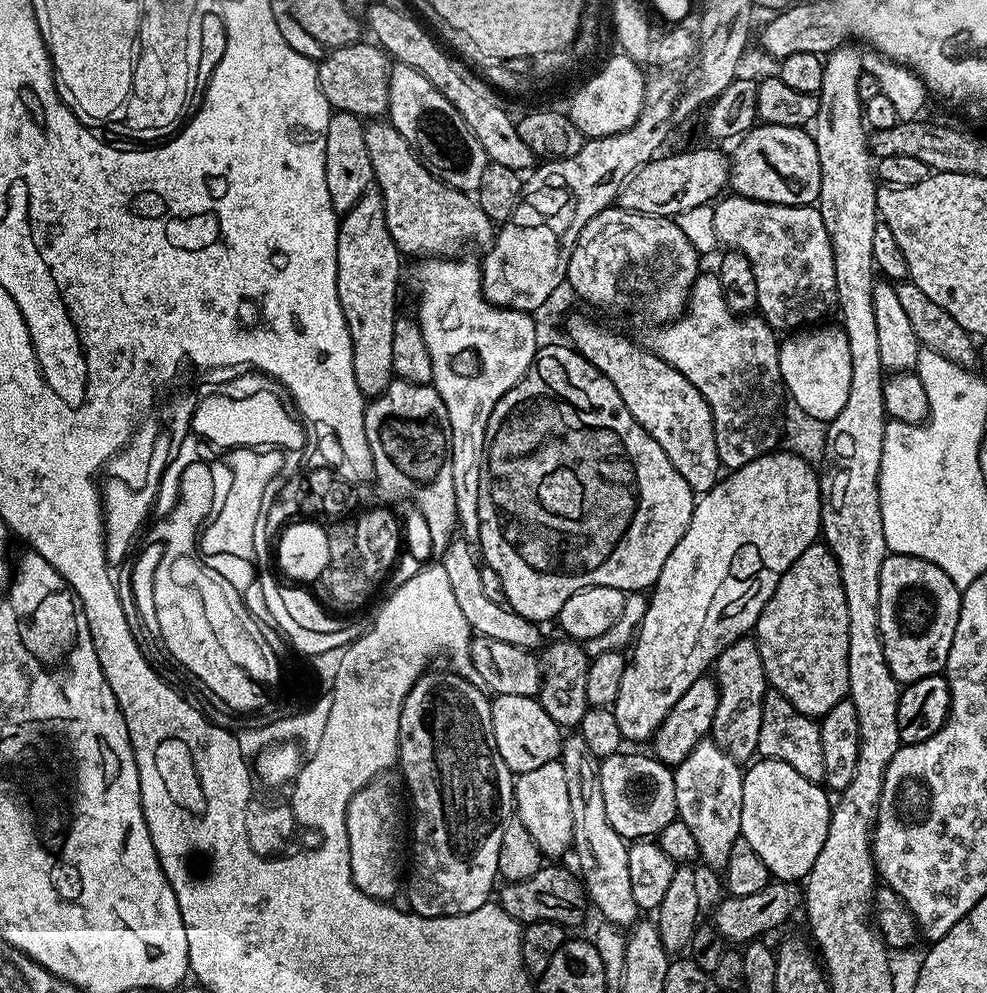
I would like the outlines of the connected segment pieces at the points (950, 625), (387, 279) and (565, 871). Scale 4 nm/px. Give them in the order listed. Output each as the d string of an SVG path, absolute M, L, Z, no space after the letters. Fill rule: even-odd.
M889 554L882 562L878 594L878 630L890 674L894 674L894 678L901 685L912 684L918 678L941 675L948 666L962 595L961 589L956 588L954 582L950 582L950 574L946 574L946 570L942 570L934 562L926 562L922 558Z
M375 186L365 190L362 198L358 198L358 202L339 217L338 223L338 302L352 343L354 382L358 382L358 390L363 396L371 398L382 394L394 378L394 326L398 319L396 291L400 288L402 254L397 250L394 238L390 238L382 194Z
M545 866L534 874L534 878L526 878L522 882L505 883L498 892L498 903L510 918L514 918L521 926L530 922L558 922L565 926L580 924L584 915L590 912L588 893L577 873L571 867L551 868Z

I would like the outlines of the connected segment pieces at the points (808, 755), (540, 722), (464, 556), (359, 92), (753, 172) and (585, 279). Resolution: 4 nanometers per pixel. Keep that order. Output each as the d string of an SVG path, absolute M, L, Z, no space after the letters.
M769 690L762 702L762 726L758 730L757 753L766 760L781 760L794 766L802 778L818 785L824 783L822 770L822 734L813 717L802 714L781 692Z
M493 695L490 703L494 742L498 746L498 754L502 754L502 762L506 762L513 774L525 774L537 769L538 766L559 761L562 729L554 722L554 718L550 718L550 714L546 714L546 710L542 710L536 696Z
M453 538L444 551L442 563L450 581L450 590L454 593L454 598L458 601L458 606L465 616L466 622L477 636L486 638L498 638L498 642L510 642L510 646L518 646L529 650L536 650L541 647L540 628L541 625L534 620L522 618L517 612L505 606L501 601L491 600L482 590L480 581L481 565L476 564L477 557L471 545L468 545L463 538Z
M356 41L334 50L317 63L316 77L333 111L352 113L363 120L383 117L389 104L390 58L383 48L369 41Z
M761 123L745 133L729 165L729 187L738 196L776 205L809 207L819 201L821 167L817 144L805 128Z
M611 206L590 218L589 224L582 230L569 258L566 284L582 299L600 308L621 308L624 312L633 312L649 320L652 326L663 326L684 315L688 293L692 291L692 284L701 271L700 260L694 246L690 246L682 230L678 230L675 219L643 216L619 206Z

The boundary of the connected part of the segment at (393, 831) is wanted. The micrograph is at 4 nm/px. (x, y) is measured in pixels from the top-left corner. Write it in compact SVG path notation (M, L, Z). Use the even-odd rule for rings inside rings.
M381 774L358 790L354 798L350 798L346 810L350 874L362 894L385 902L391 901L402 888L402 877L406 872L406 812L400 809L400 792L395 782L388 778Z

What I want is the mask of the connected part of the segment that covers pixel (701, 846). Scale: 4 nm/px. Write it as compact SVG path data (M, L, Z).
M705 738L698 742L698 746L694 746L694 750L690 750L690 754L686 754L682 763L675 765L672 777L676 814L694 834L699 859L708 868L724 869L734 842L741 839L744 781L741 765L730 754L723 752L712 739Z

